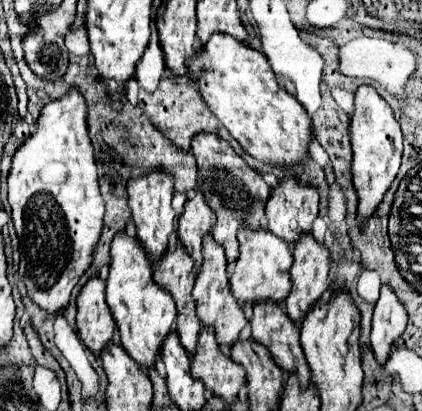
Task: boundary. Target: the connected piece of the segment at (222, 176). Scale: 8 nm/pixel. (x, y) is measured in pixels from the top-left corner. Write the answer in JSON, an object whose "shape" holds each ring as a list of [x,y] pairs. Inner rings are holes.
{"shape":[[[199,132],[191,140],[191,150],[197,158],[197,186],[203,190],[205,198],[209,200],[209,206],[217,214],[217,224],[213,226],[211,234],[213,238],[225,248],[227,260],[233,262],[239,256],[239,244],[237,244],[237,230],[241,226],[247,228],[259,228],[261,218],[265,214],[265,202],[271,194],[271,188],[265,184],[263,176],[249,168],[247,162],[231,148],[227,140],[213,132]]]}

